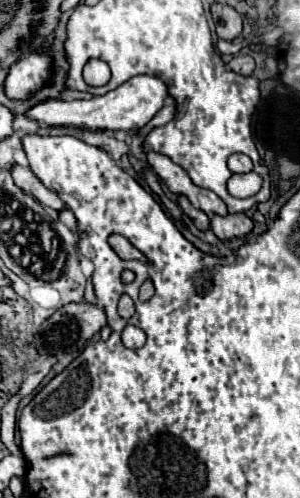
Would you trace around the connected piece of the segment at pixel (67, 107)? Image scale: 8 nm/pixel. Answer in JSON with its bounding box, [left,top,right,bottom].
[27,76,169,130]

